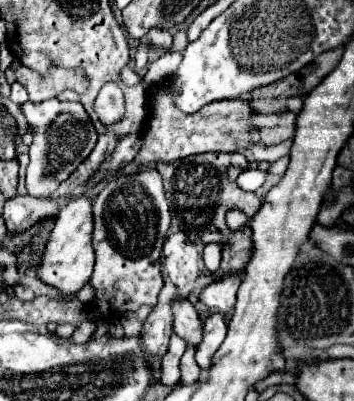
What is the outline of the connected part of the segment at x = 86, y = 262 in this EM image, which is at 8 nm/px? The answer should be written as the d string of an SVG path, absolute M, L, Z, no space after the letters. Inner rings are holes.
M75 197L71 199L57 215L43 257L41 265L37 267L37 279L45 285L55 287L61 295L77 293L91 277L95 255L91 247L91 233L93 233L93 211L91 201L87 197Z

